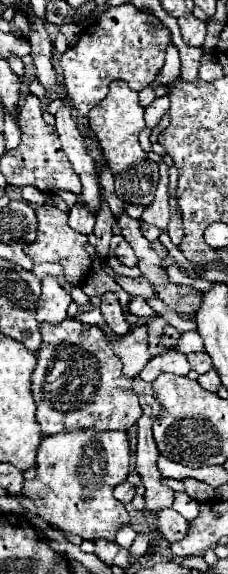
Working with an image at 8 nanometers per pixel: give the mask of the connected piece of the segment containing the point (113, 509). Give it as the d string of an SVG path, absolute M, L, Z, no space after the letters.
M60 432L56 436L46 436L38 448L36 456L36 478L24 482L22 494L32 498L38 516L52 524L56 530L76 534L82 540L116 540L116 532L130 524L130 514L122 502L112 496L112 490L128 478L130 472L130 444L124 432Z

